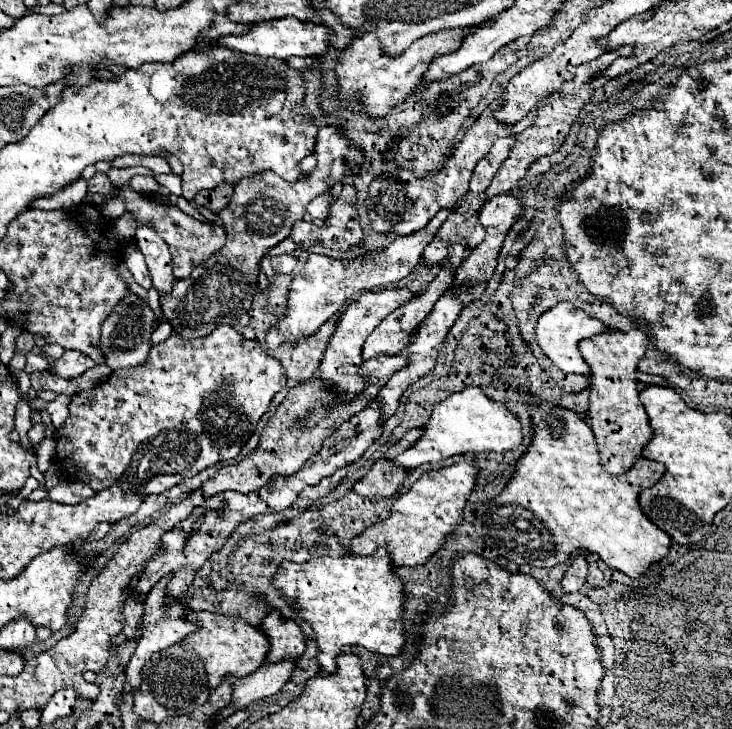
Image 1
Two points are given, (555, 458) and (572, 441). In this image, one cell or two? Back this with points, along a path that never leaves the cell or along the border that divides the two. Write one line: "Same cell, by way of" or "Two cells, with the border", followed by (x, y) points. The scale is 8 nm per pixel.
Same cell, by way of (573, 453)

